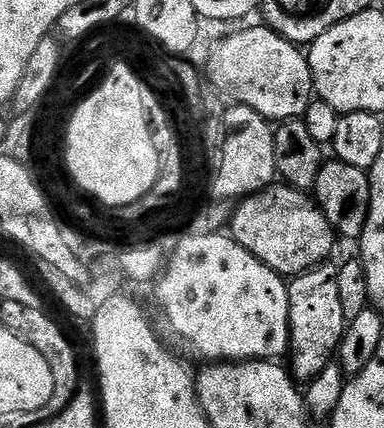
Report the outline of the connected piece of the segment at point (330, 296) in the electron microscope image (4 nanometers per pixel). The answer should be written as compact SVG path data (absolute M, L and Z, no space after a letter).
M332 264L316 265L292 278L289 287L289 352L287 365L298 382L307 383L334 362L345 334L347 318L339 303L337 269Z

